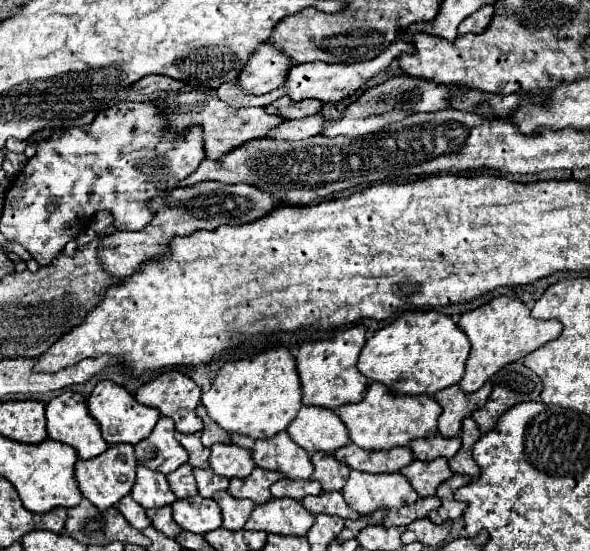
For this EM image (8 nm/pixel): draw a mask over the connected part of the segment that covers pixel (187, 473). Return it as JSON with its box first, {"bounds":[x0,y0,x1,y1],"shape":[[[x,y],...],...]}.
{"bounds":[167,464,197,498],"shape":[[[189,464],[179,466],[175,472],[167,476],[167,482],[177,498],[187,498],[187,496],[197,496],[197,484],[193,478],[193,468]]]}

